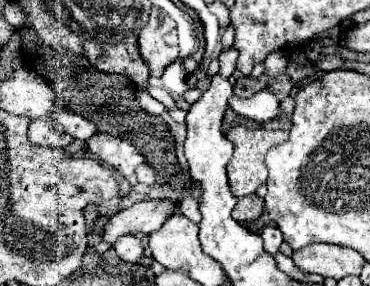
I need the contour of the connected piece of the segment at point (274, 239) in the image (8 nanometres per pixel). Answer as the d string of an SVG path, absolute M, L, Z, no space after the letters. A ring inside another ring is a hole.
M264 227L264 231L262 231L262 239L264 239L264 249L268 251L268 253L276 253L278 251L278 247L280 247L280 243L282 243L282 233L280 233L280 229L278 227Z

